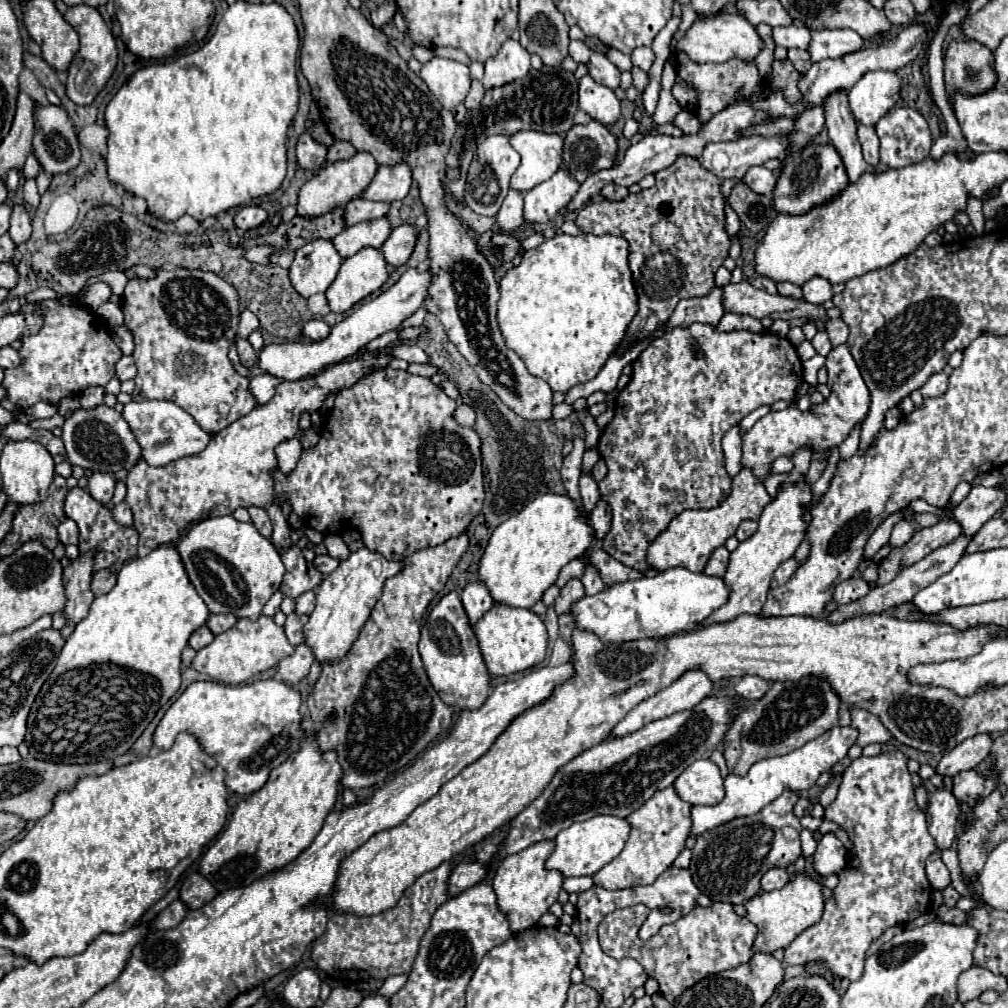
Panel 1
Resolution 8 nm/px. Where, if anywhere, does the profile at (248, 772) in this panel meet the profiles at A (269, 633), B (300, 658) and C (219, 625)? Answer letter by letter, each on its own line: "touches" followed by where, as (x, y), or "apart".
A: touches (228, 684)
B: touches (285, 682)
C: apart

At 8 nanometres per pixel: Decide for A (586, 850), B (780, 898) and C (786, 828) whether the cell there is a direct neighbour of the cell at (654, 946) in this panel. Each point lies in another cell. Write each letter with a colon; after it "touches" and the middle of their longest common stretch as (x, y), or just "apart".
A: apart
B: touches (757, 932)
C: touches (723, 902)

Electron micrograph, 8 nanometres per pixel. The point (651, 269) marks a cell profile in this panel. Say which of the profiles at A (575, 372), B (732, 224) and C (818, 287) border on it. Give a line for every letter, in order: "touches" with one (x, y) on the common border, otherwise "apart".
A: touches (629, 269)
B: touches (724, 220)
C: apart

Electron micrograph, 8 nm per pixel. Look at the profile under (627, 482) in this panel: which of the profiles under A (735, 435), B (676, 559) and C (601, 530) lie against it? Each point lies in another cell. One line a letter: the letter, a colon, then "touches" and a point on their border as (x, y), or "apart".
A: touches (722, 450)
B: touches (680, 513)
C: touches (611, 517)

